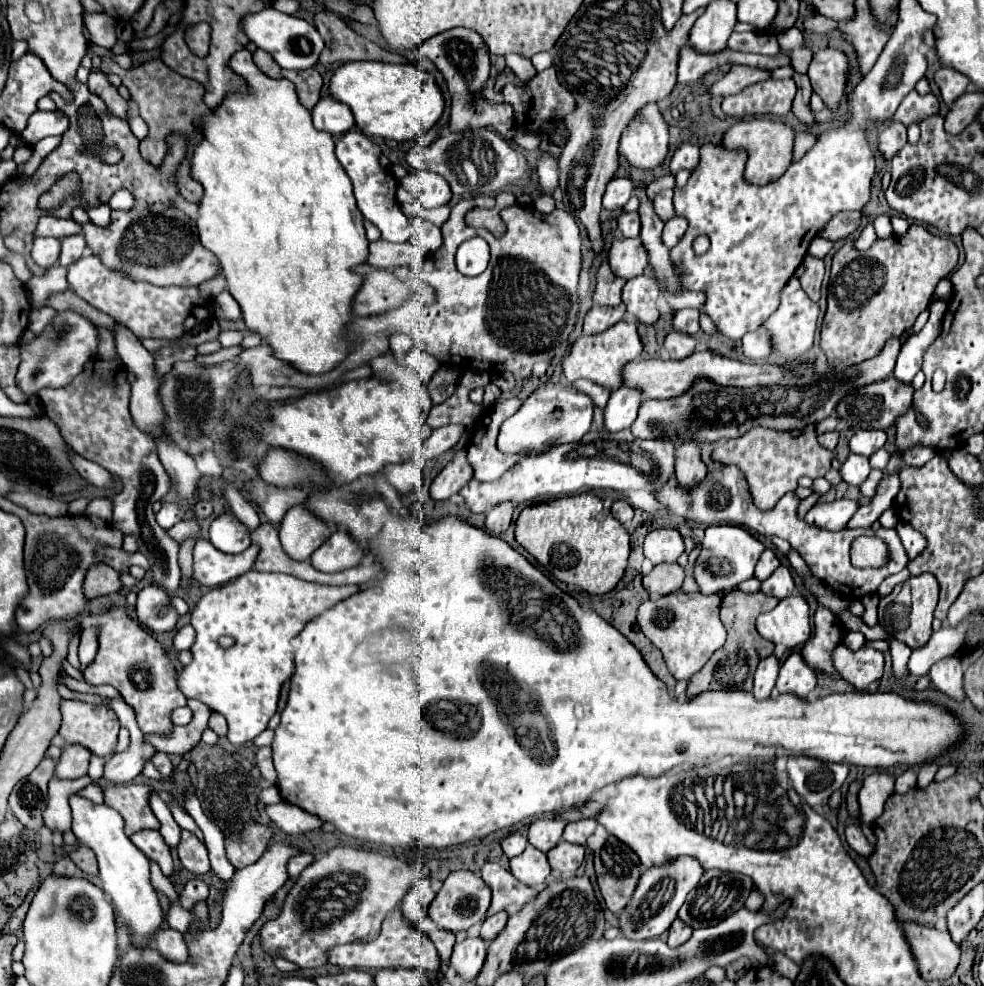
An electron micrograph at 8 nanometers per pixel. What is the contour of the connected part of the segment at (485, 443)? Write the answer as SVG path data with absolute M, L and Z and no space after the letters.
M498 400L484 418L480 418L472 428L472 440L466 448L468 462L474 468L476 480L496 480L500 478L512 464L520 460L520 454L502 454L496 448L496 436L500 424L512 416L520 408L522 400Z

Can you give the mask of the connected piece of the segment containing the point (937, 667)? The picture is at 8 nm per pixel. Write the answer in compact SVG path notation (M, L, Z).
M954 654L948 656L948 658L942 658L940 662L936 662L930 668L930 680L934 682L936 688L946 692L954 700L962 700L964 698L962 664L960 664L960 660Z

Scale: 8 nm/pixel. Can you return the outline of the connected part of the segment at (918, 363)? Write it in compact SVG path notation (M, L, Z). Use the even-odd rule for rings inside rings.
M934 300L932 306L929 306L929 318L926 326L910 336L900 350L896 368L894 368L894 376L902 382L912 382L914 374L922 368L922 358L924 358L924 350L936 340L936 336L940 334L942 328L942 320L947 312L948 304L944 300Z

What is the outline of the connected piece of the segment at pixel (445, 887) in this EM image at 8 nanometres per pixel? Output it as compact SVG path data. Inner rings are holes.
M454 870L442 882L442 888L438 890L436 898L432 900L430 918L436 922L438 928L460 932L460 930L468 930L470 926L480 922L486 916L488 906L490 906L490 886L470 870Z

